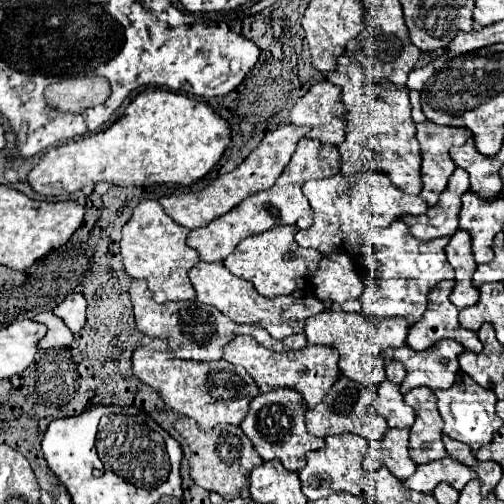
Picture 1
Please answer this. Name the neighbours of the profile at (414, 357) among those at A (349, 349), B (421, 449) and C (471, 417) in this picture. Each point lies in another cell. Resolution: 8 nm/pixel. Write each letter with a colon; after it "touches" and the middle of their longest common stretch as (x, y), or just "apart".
A: touches (387, 348)
B: touches (421, 386)
C: touches (449, 386)

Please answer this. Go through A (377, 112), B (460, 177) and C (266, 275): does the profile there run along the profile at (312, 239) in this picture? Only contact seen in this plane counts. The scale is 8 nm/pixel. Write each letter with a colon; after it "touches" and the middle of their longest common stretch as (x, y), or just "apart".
A: touches (384, 174)
B: touches (414, 214)
C: touches (305, 246)

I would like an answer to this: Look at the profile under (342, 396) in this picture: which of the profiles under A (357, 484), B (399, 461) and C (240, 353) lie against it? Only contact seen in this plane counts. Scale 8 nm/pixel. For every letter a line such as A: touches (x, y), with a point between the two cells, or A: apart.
A: touches (351, 433)
B: touches (381, 438)
C: touches (325, 394)

